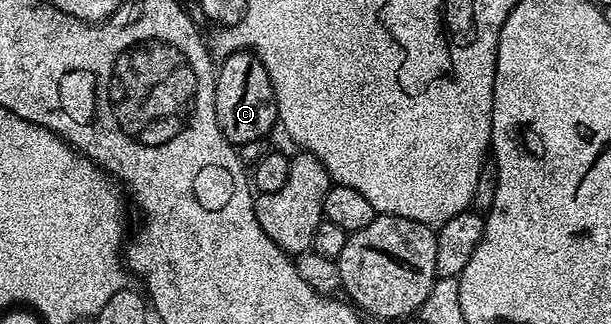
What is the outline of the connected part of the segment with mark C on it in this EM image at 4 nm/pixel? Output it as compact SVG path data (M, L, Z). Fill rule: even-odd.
M233 51L221 60L214 77L214 104L216 121L224 137L235 145L265 139L273 127L279 126L274 86L268 77L268 69L264 69L253 51Z

